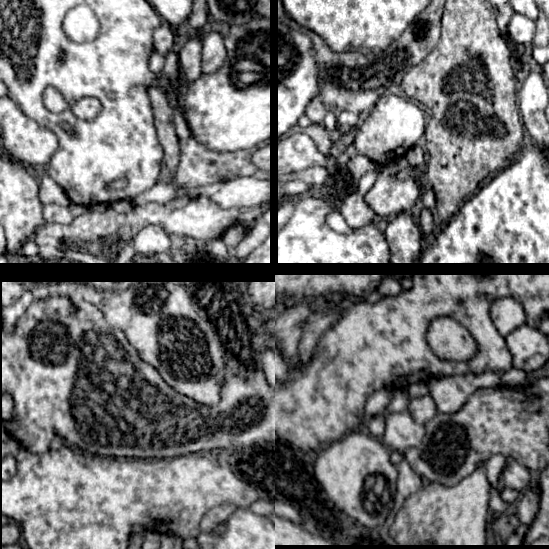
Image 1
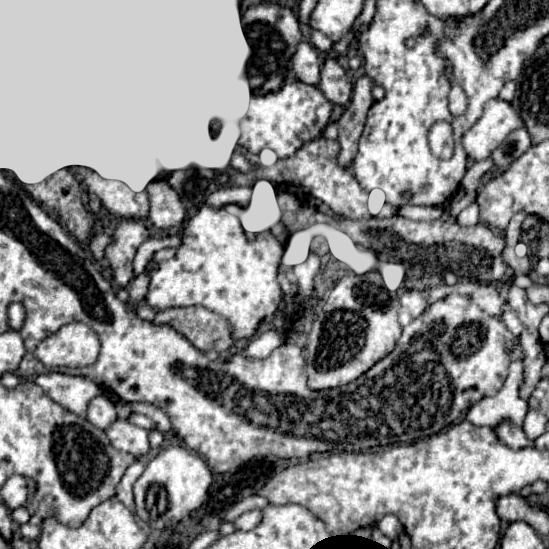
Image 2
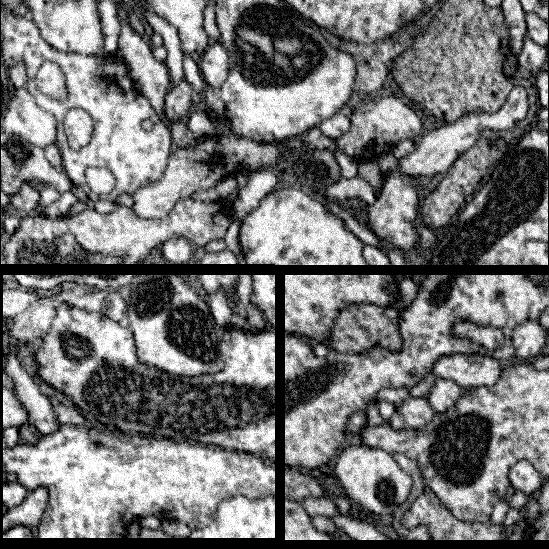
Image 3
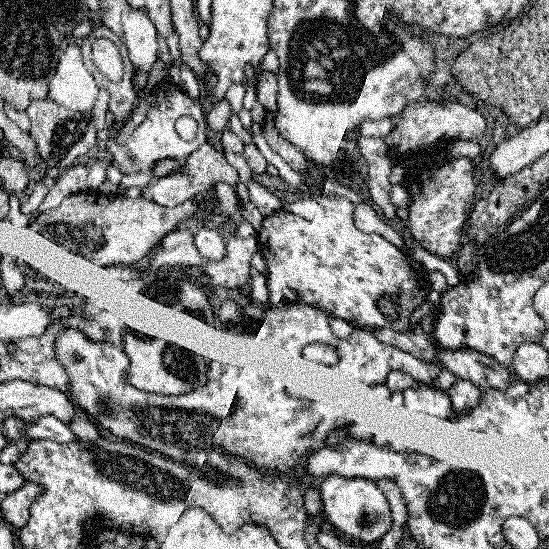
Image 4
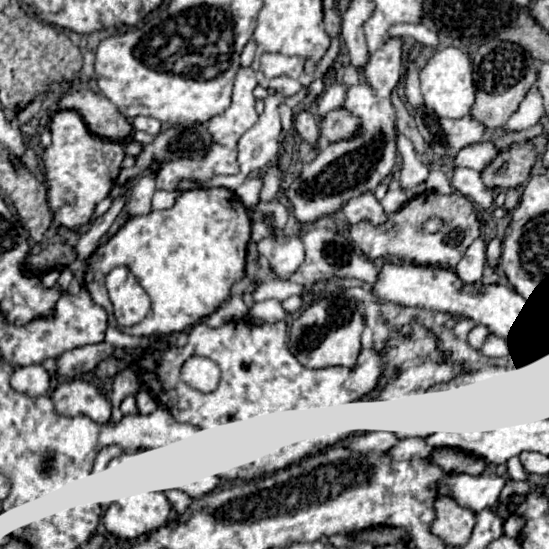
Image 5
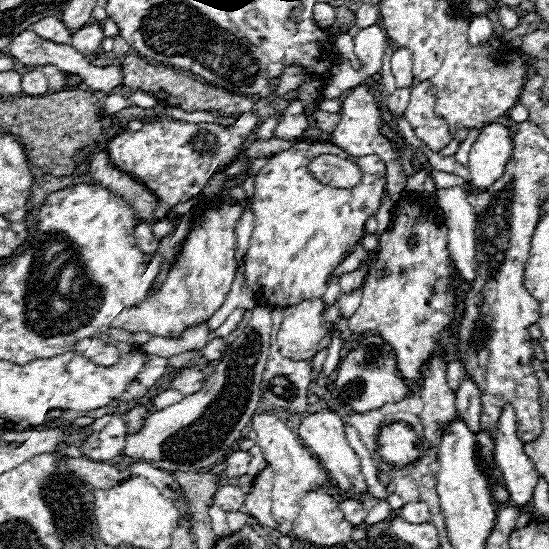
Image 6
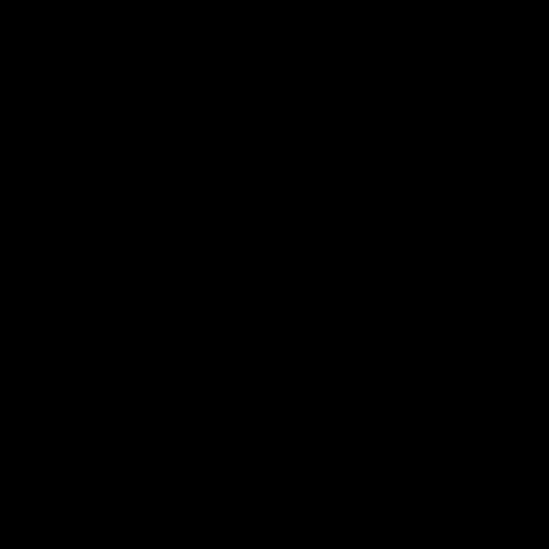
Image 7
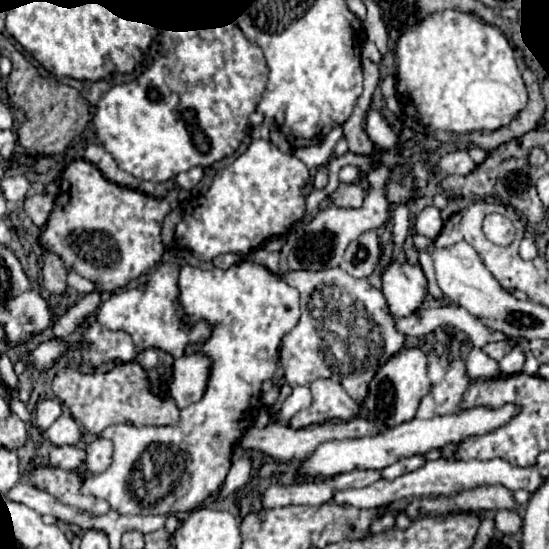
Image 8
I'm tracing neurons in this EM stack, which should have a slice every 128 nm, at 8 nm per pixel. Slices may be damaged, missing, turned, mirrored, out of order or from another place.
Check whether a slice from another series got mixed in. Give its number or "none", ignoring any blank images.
none

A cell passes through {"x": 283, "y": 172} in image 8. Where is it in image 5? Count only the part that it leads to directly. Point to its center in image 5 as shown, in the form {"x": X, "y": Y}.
{"x": 227, "y": 127}

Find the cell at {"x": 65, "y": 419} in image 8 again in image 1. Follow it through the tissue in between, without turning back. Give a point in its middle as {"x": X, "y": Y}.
{"x": 531, "y": 349}

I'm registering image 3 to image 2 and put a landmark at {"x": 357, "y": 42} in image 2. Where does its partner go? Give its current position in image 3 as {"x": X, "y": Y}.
{"x": 162, "y": 34}

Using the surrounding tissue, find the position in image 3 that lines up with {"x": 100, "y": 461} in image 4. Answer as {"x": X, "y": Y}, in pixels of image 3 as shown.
{"x": 118, "y": 453}

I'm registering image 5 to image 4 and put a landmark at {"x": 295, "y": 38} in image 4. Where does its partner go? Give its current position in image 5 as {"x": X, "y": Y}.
{"x": 229, "y": 20}

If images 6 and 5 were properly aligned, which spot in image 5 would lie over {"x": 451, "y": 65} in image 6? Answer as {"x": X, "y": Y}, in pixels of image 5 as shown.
{"x": 24, "y": 447}

